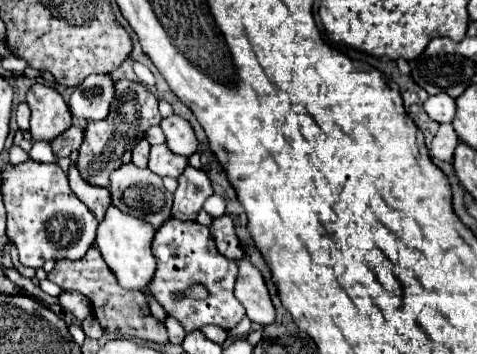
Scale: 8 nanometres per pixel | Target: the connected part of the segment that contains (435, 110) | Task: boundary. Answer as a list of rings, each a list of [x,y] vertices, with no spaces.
[[[440,93],[440,95],[428,97],[424,101],[424,111],[436,123],[450,123],[454,119],[454,113],[456,113],[456,103],[450,95]]]

